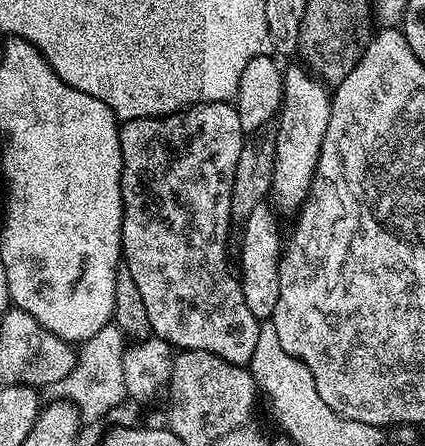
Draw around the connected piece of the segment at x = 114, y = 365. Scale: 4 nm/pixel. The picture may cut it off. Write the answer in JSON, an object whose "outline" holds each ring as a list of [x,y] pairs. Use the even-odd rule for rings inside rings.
{"outline":[[[110,322],[99,330],[90,340],[84,341],[76,349],[77,361],[65,378],[58,381],[55,391],[62,401],[75,405],[81,413],[82,421],[97,420],[117,408],[127,400],[123,382],[123,356],[127,347],[127,337],[121,333],[119,326]]]}

